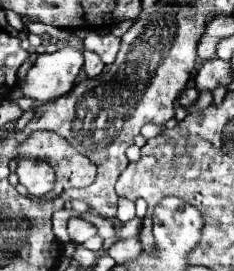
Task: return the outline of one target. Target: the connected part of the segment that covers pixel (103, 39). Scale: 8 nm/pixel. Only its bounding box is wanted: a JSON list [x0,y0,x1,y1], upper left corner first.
[83,30,121,64]

